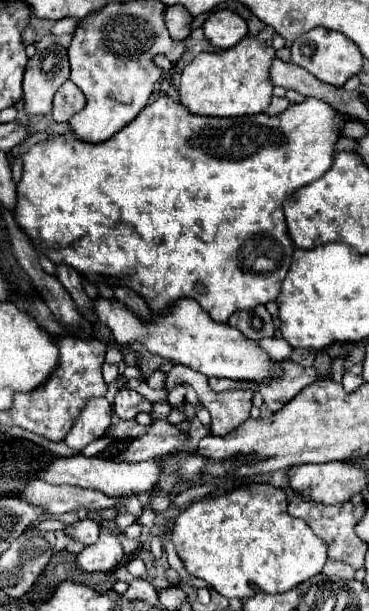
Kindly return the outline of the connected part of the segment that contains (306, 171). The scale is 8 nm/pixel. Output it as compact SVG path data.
M160 97L154 103L146 105L144 111L130 123L130 127L124 127L118 131L118 135L106 143L98 143L90 147L90 143L78 143L74 137L56 137L48 139L44 143L36 143L30 147L30 151L24 155L24 173L18 183L18 205L16 205L16 223L28 233L28 237L34 241L36 247L40 247L46 257L52 263L68 263L74 269L78 269L84 277L88 277L92 283L96 279L106 281L112 277L112 285L126 285L134 289L138 295L142 295L154 311L162 311L166 305L190 297L200 303L200 307L216 321L216 323L228 323L230 315L240 309L254 309L256 305L266 305L268 301L276 301L282 289L282 279L288 273L290 259L294 253L294 243L286 229L284 209L282 203L288 195L292 195L296 189L320 179L334 163L336 155L336 143L342 137L342 127L346 123L346 117L330 107L324 101L318 101L314 97L304 99L302 103L292 103L284 113L280 115L246 115L242 119L206 119L190 115L178 101L170 97Z

